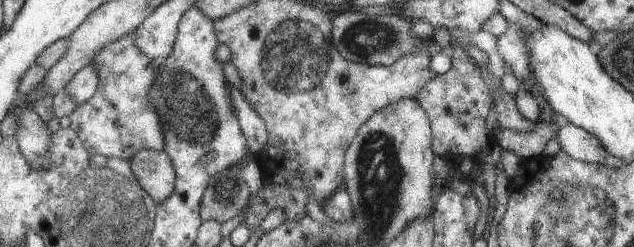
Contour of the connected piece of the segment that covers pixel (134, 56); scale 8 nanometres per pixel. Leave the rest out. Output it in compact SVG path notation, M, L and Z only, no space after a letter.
M124 35L116 41L104 45L96 54L96 58L90 63L93 72L98 78L97 92L93 101L87 101L85 106L76 108L69 116L69 128L82 139L82 144L91 153L103 155L104 157L119 157L130 160L136 152L143 149L161 151L164 146L164 132L162 124L155 108L148 100L148 92L154 86L156 78L155 68L157 61L148 60L134 44L134 39Z

